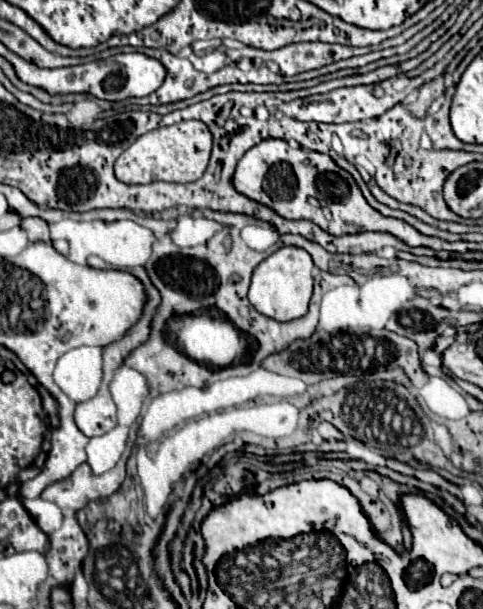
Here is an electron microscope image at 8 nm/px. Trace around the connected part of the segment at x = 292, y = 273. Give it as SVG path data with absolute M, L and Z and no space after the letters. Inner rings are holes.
M280 247L270 257L266 257L254 271L250 281L248 299L250 303L270 319L292 321L308 311L312 297L312 257L300 247Z

